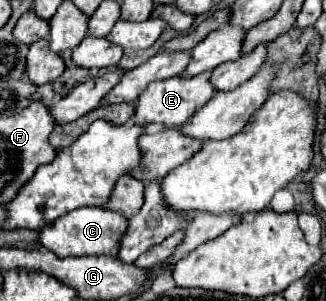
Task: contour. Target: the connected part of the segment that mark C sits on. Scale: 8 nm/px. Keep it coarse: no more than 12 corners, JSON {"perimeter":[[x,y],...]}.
{"perimeter":[[83,206],[43,226],[59,258],[119,254],[129,220]]}

